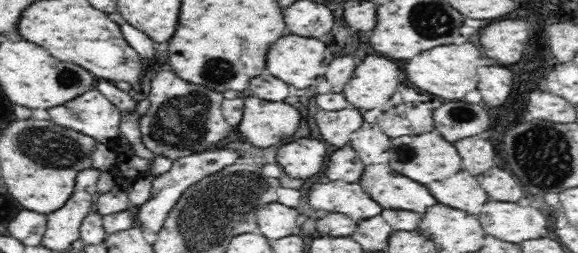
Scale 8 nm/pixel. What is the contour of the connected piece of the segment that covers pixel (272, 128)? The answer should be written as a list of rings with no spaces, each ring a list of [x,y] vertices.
[[[245,97],[243,116],[238,123],[238,130],[247,137],[247,141],[255,147],[271,147],[281,143],[283,137],[289,137],[297,131],[299,127],[299,111],[295,107],[291,107],[289,103],[275,103],[275,101],[267,101],[260,97]]]

